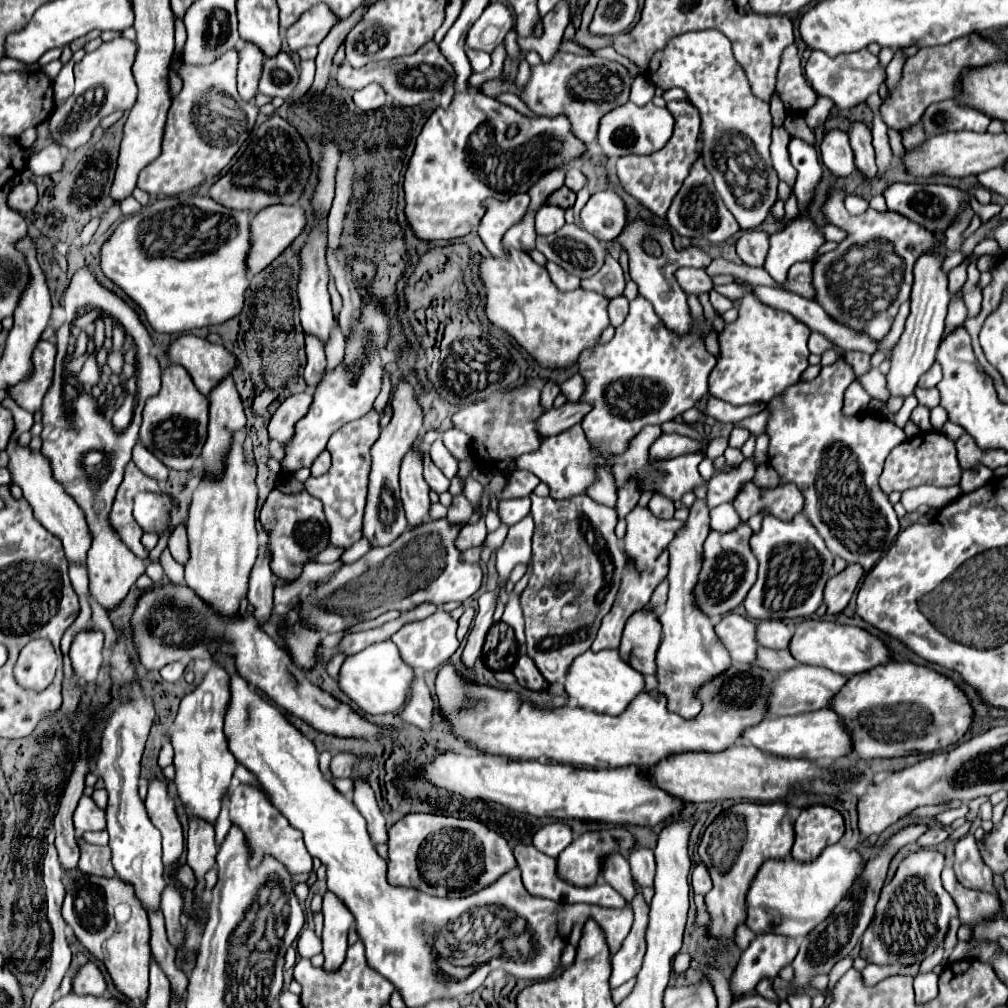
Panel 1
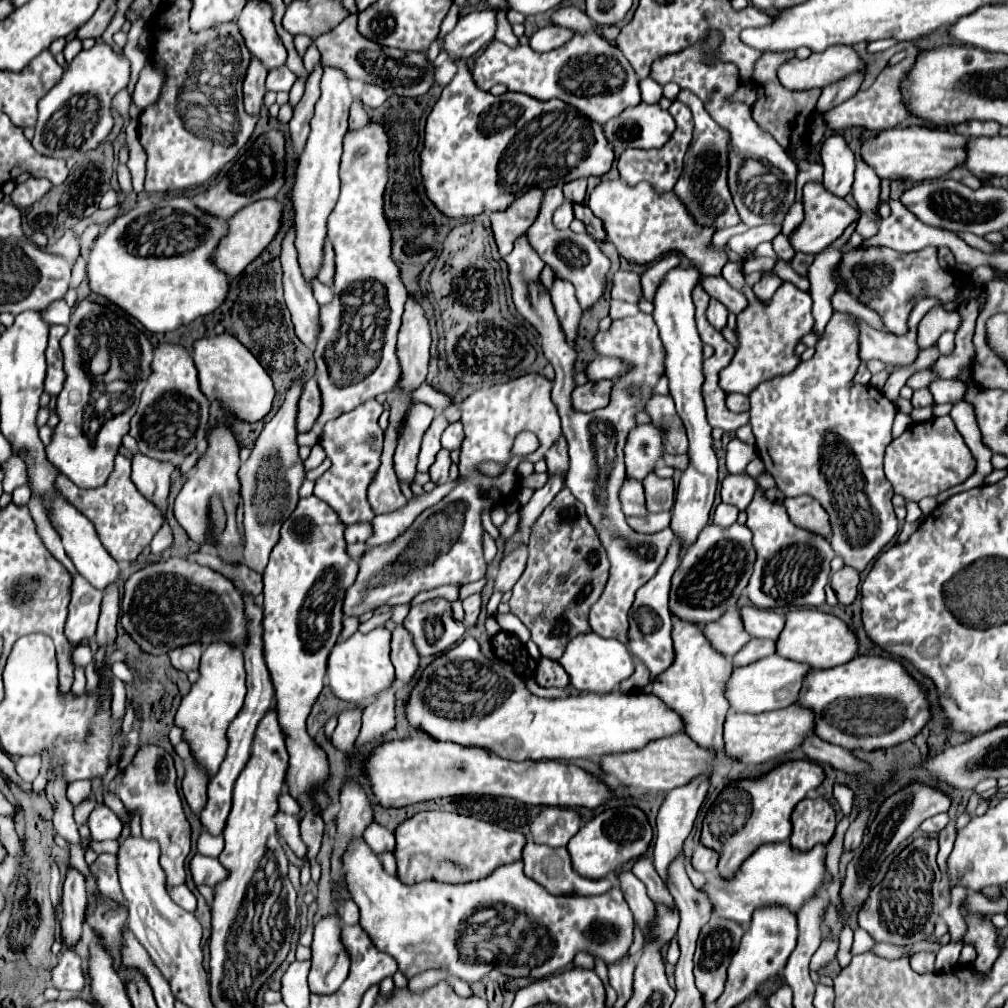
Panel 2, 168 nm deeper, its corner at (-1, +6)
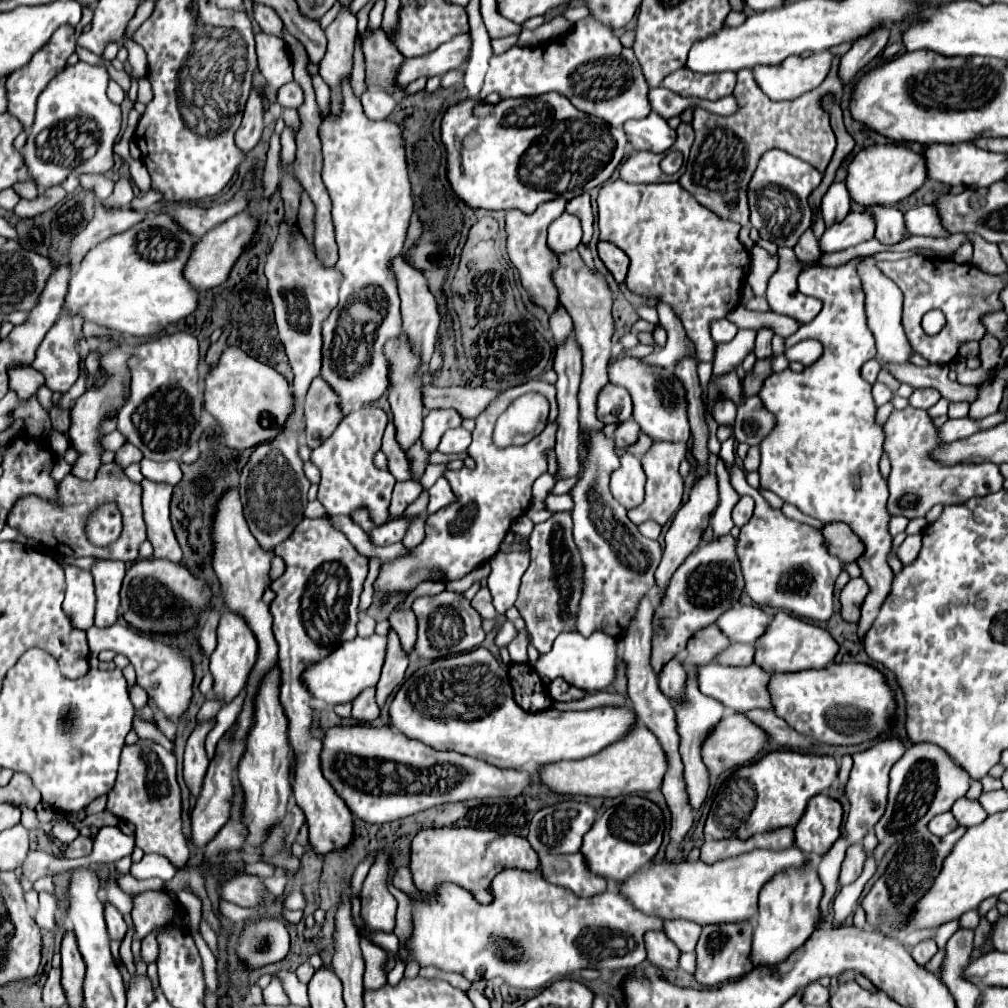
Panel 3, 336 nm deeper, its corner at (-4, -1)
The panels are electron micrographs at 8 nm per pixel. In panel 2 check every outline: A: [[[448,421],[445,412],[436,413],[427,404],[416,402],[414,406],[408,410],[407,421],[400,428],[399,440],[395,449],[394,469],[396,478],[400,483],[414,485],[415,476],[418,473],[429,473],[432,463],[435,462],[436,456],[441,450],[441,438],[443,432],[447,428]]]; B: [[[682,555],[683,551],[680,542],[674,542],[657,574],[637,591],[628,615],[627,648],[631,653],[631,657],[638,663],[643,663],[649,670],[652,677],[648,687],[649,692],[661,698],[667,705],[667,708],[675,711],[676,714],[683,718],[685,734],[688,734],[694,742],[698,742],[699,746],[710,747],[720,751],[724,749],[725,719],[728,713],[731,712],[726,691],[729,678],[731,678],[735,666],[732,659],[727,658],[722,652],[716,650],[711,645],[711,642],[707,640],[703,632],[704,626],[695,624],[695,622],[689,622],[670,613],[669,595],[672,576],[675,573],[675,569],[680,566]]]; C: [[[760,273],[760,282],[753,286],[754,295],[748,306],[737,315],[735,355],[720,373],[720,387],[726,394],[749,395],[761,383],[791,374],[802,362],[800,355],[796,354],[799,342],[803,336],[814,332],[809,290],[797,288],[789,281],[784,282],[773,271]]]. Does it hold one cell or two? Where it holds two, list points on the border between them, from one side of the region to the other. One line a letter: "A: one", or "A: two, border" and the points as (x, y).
A: two, border (436, 413), (422, 436), (416, 463), (418, 472)
B: two, border (672, 614), (670, 632), (673, 651), (672, 660), (666, 668), (652, 679)
C: two, border (783, 281), (767, 300), (763, 301), (753, 296)

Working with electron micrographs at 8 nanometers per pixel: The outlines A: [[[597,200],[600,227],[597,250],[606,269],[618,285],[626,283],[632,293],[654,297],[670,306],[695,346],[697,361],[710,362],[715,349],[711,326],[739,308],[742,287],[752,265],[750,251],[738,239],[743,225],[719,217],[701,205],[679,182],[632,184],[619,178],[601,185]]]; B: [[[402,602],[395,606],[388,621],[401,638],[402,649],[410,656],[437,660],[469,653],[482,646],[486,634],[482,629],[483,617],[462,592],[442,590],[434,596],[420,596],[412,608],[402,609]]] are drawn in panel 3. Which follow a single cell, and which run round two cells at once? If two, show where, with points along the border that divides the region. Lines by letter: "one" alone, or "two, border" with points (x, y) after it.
A: two, border (600, 242), (608, 241), (615, 244), (628, 257), (625, 282)
B: two, border (412, 608), (416, 620), (416, 636), (412, 646), (413, 654)

